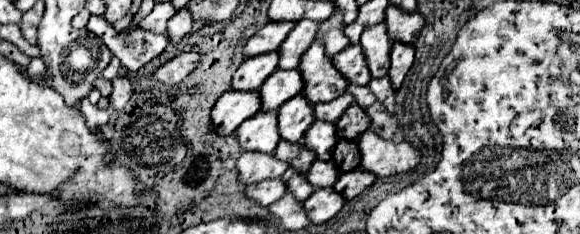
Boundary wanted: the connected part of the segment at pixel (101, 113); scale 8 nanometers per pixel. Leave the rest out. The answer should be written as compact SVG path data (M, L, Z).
M83 98L83 100L79 102L79 110L81 110L81 114L85 116L87 126L89 126L95 134L103 136L103 130L101 130L101 128L109 122L109 114L111 114L111 110L99 110L99 108L93 106L87 98Z

